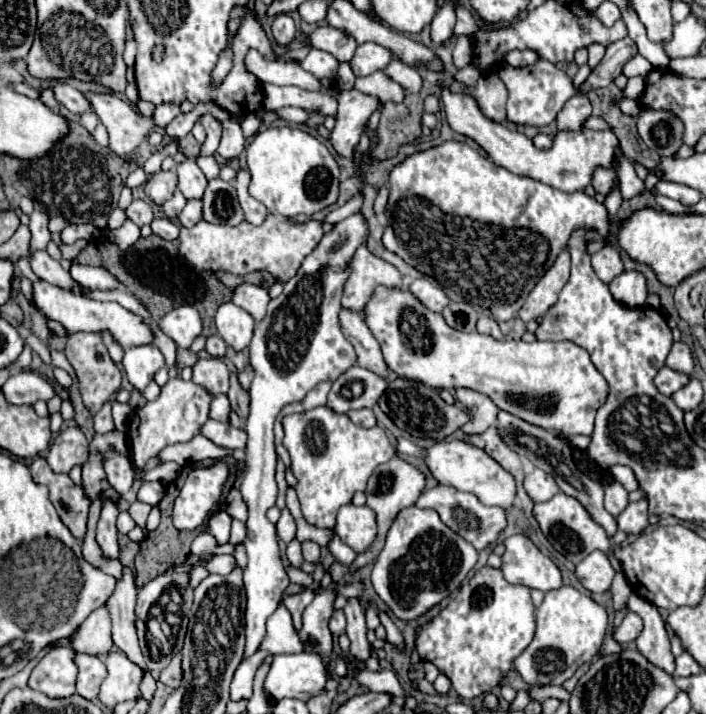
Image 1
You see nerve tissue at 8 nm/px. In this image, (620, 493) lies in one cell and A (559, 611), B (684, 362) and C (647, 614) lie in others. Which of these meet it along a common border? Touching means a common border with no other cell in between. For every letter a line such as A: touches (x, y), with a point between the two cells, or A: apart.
A: apart
B: apart
C: apart

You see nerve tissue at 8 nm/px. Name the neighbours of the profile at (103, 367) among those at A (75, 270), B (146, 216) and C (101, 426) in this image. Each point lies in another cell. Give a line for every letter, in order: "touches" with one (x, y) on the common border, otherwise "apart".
A: apart
B: apart
C: touches (101, 407)

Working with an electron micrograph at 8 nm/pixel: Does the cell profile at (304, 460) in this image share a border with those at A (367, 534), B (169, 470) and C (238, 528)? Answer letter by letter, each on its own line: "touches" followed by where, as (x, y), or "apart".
A: touches (336, 514)
B: apart
C: apart

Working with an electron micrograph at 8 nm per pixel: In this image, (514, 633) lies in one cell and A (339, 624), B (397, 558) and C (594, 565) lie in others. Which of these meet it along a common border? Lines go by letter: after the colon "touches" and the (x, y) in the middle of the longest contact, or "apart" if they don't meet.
A: apart
B: touches (463, 581)
C: apart

